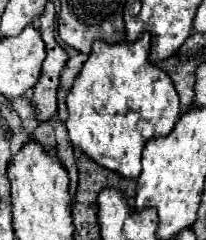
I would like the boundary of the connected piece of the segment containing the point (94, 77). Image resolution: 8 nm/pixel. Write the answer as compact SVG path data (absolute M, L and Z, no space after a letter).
M142 33L136 41L124 41L124 43L106 43L96 41L92 45L92 51L78 73L70 95L68 95L68 137L72 145L80 147L82 153L92 157L102 167L116 171L124 177L136 179L140 175L140 155L150 137L162 137L168 131L172 131L172 125L176 123L180 115L180 99L172 85L172 79L164 69L156 67L150 61L150 33Z

